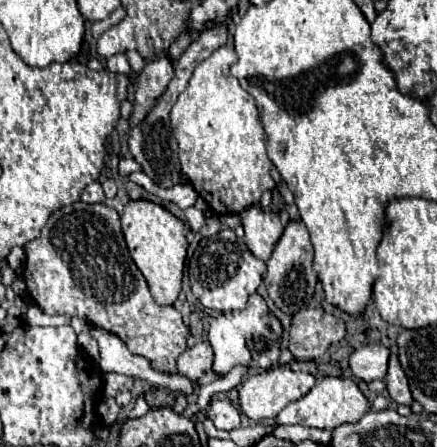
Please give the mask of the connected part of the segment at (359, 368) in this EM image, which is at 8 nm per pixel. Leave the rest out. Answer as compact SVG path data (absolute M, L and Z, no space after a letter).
M372 343L372 345L360 347L352 353L350 369L358 379L362 379L366 383L384 379L386 371L388 371L388 357L390 357L388 347Z

